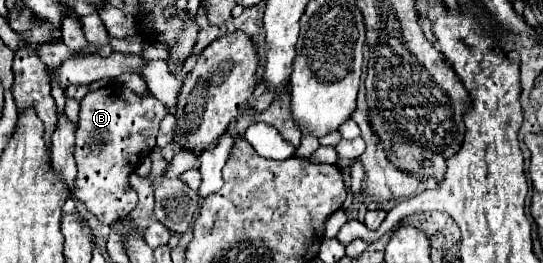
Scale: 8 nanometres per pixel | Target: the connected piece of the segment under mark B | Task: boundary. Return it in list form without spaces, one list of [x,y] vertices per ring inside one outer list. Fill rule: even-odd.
[[[110,83],[98,91],[90,91],[80,101],[74,151],[78,175],[72,187],[72,195],[80,199],[86,209],[98,217],[98,221],[110,225],[136,207],[138,195],[130,187],[128,177],[156,147],[158,125],[164,115],[166,109],[154,95],[138,97],[130,89],[124,89],[116,83]]]

